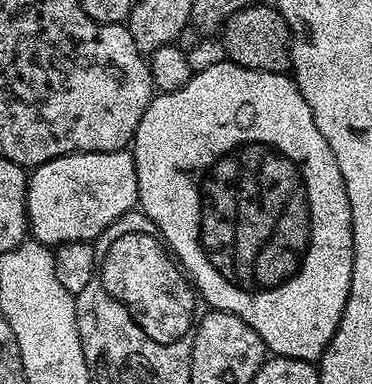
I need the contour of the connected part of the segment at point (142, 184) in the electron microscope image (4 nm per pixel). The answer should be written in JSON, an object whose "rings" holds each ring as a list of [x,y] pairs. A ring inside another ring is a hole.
{"rings":[[[231,61],[223,62],[214,63],[203,71],[195,70],[180,89],[155,94],[144,117],[140,117],[140,125],[132,140],[140,210],[160,229],[162,239],[192,280],[197,294],[203,300],[206,298],[213,310],[232,313],[256,329],[271,356],[283,355],[289,359],[318,361],[340,325],[352,281],[354,230],[346,182],[340,173],[340,165],[336,165],[332,149],[328,149],[328,141],[324,141],[324,133],[316,129],[308,101],[304,101],[300,89],[289,74],[257,71]]]}

